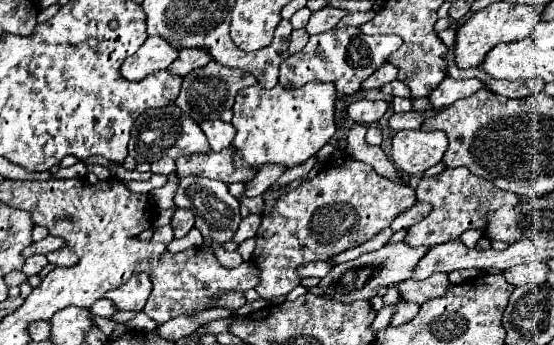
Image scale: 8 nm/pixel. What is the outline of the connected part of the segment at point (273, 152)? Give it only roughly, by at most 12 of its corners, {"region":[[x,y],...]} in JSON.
{"region":[[334,83],[238,91],[236,167],[294,167],[336,133]]}

